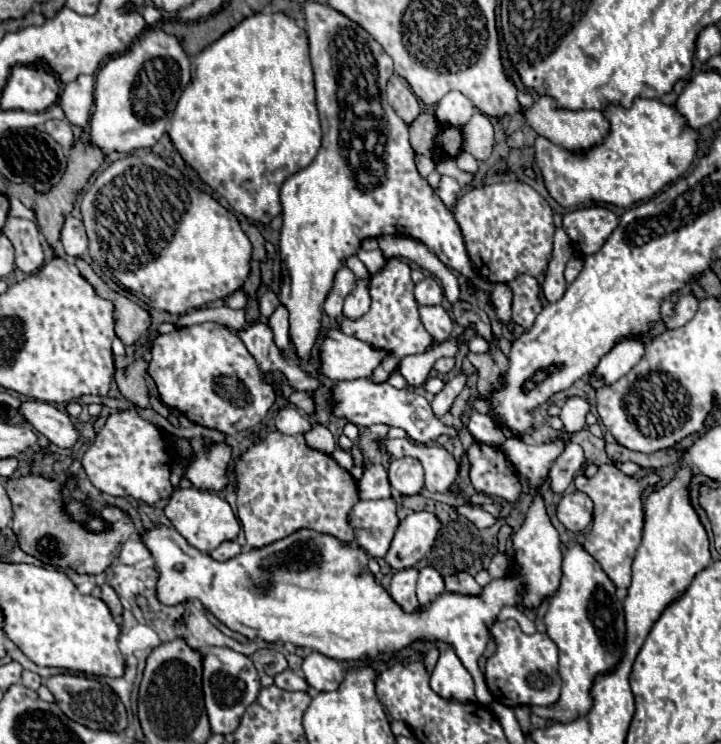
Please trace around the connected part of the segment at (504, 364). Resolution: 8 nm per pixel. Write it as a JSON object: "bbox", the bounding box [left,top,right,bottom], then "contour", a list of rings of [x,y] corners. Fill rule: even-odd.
{"bbox":[468,346,508,398],"contour":[[[494,346],[488,354],[468,354],[468,360],[478,370],[478,396],[492,398],[492,390],[500,386],[500,378],[504,378],[504,370],[508,370],[508,358]]]}

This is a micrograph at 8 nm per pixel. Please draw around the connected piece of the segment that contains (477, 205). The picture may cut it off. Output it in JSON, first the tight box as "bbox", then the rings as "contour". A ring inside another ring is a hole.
{"bbox":[454,182,554,282],"contour":[[[524,182],[476,186],[458,198],[454,218],[464,234],[466,250],[476,274],[490,282],[510,282],[520,274],[542,278],[552,258],[554,212],[550,204]]]}

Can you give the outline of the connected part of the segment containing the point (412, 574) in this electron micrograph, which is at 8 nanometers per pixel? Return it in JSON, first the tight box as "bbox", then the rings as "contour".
{"bbox":[390,568,420,612],"contour":[[[408,568],[408,570],[398,570],[392,576],[392,584],[390,584],[390,596],[406,610],[406,612],[414,612],[420,608],[418,600],[416,600],[416,578],[418,578],[418,570],[416,568]]]}

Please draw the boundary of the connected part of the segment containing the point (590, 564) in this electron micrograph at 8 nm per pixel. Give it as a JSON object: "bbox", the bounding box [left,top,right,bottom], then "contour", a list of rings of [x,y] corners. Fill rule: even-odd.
{"bbox":[531,546,626,722],"contour":[[[572,546],[564,554],[562,582],[558,594],[552,596],[544,616],[548,636],[560,650],[562,694],[552,706],[531,706],[534,714],[558,722],[572,722],[592,708],[592,686],[596,676],[614,672],[626,650],[624,608],[616,598],[616,586],[604,574],[600,564],[580,546]]]}

